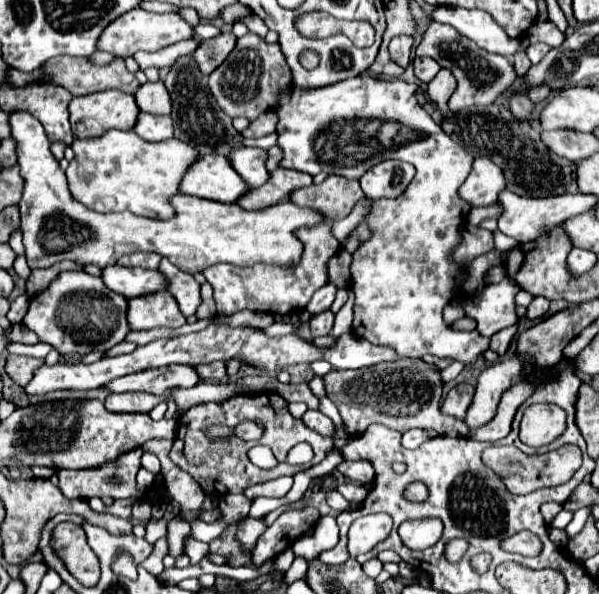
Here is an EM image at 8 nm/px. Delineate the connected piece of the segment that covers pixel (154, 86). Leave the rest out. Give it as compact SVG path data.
M163 81L157 83L143 83L135 91L135 99L141 111L151 113L151 115L169 115L171 113L171 97L169 91L165 89Z

